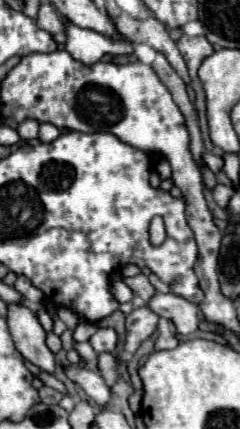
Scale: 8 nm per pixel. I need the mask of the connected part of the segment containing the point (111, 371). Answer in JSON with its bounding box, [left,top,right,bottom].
[98,354,118,386]

